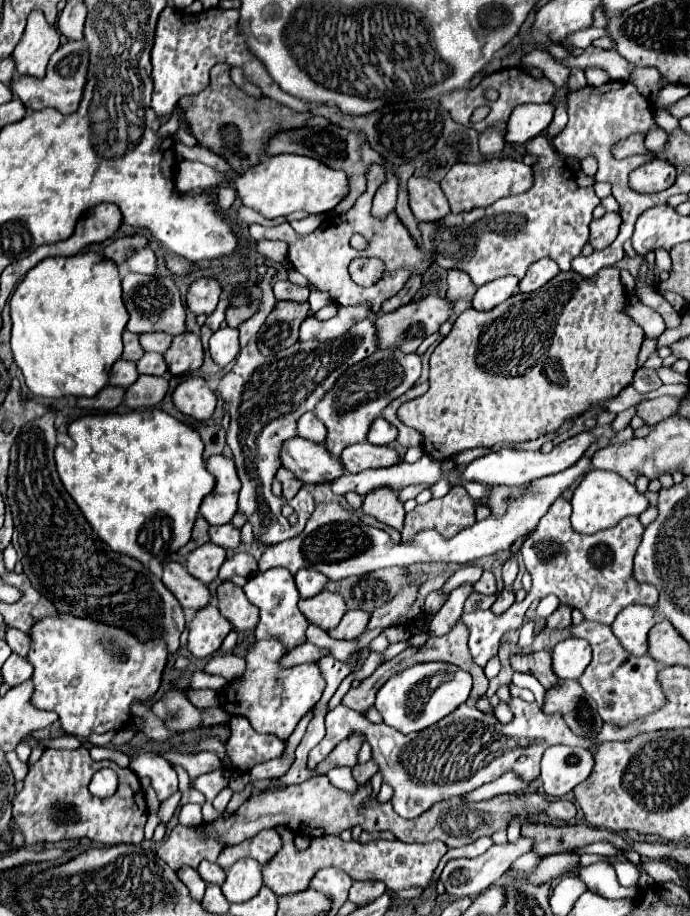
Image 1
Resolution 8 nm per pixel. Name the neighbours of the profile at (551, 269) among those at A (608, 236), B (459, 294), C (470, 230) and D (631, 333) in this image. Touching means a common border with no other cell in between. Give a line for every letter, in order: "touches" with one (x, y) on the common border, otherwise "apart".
A: apart
B: apart
C: touches (538, 260)
D: touches (540, 286)

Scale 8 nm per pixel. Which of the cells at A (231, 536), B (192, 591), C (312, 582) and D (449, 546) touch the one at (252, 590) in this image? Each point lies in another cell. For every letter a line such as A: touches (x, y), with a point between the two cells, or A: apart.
A: apart
B: apart
C: touches (296, 587)
D: touches (278, 566)

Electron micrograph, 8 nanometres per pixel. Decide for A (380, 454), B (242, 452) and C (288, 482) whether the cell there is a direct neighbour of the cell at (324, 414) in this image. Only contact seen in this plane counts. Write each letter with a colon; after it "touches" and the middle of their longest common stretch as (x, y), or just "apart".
A: touches (349, 445)
B: touches (339, 377)
C: apart

